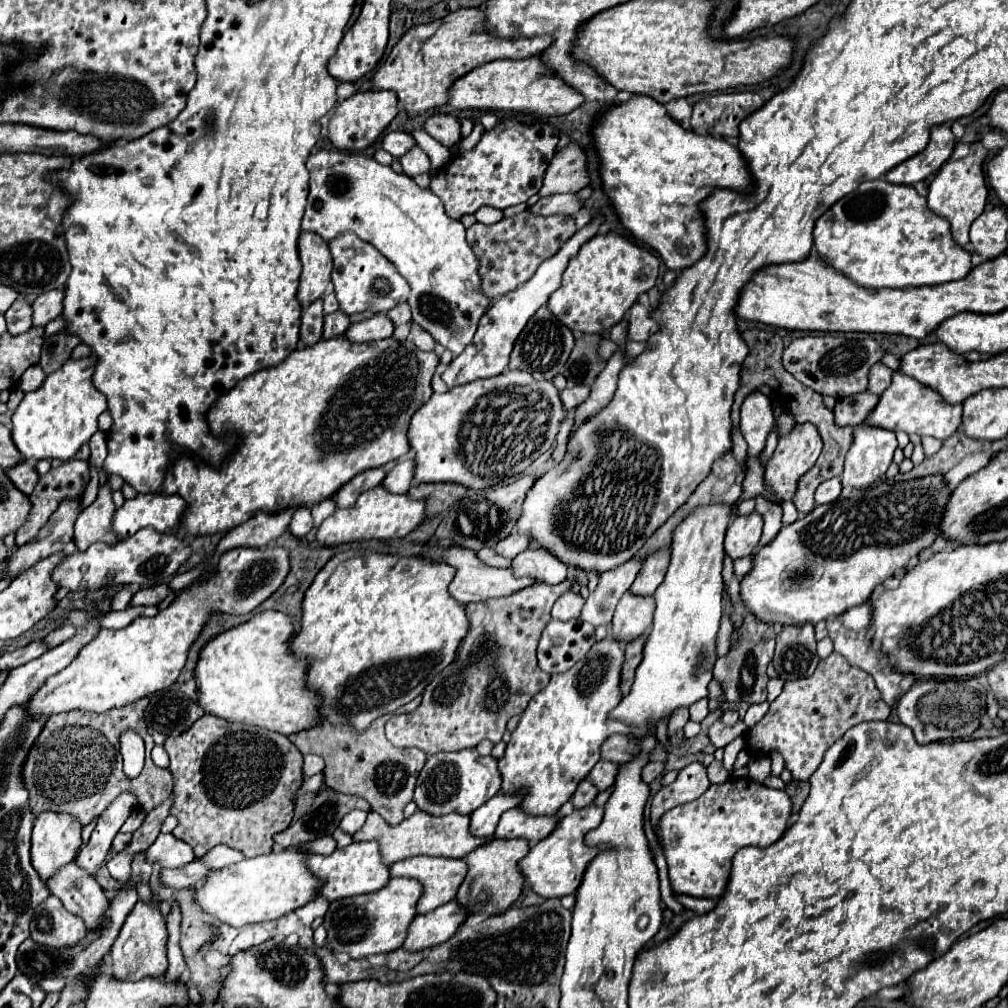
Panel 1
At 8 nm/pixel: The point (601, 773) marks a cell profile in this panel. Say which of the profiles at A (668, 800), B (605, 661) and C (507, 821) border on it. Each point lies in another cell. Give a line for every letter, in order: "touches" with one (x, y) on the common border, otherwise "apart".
A: apart
B: touches (592, 767)
C: apart

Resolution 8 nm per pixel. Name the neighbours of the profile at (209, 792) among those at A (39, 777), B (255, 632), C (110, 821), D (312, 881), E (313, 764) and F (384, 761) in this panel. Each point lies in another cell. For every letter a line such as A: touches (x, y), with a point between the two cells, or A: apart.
A: touches (173, 780)
B: touches (246, 723)
C: apart
D: touches (260, 854)
E: touches (302, 766)
F: touches (298, 748)

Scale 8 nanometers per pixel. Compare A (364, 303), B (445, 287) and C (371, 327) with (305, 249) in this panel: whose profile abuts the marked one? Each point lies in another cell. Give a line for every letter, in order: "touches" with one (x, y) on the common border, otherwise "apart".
A: touches (332, 261)
B: touches (316, 233)
C: apart

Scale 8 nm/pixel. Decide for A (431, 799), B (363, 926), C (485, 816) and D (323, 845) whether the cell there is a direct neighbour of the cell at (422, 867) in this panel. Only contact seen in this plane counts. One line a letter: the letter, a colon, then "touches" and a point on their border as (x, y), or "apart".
A: apart
B: touches (418, 881)
C: apart
D: apart

